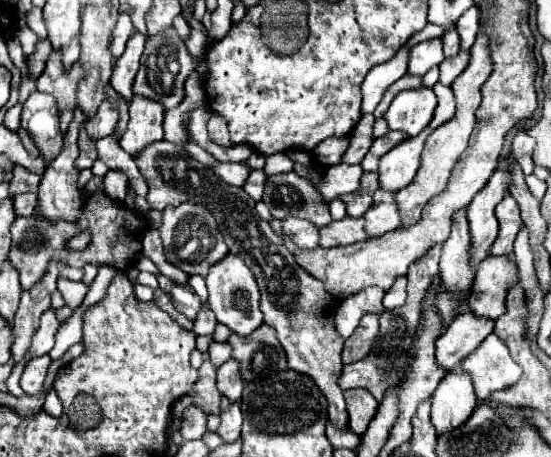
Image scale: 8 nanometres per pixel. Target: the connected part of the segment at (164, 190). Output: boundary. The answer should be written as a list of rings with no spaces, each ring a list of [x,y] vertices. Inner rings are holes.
[[[165,140],[151,144],[151,148],[139,156],[137,166],[149,184],[147,202],[153,210],[165,210],[169,204],[175,206],[181,202],[199,202],[207,204],[207,208],[215,212],[219,228],[223,228],[225,242],[233,244],[233,254],[239,254],[239,258],[245,260],[245,264],[255,272],[261,290],[261,310],[265,314],[265,322],[277,330],[277,338],[287,352],[289,368],[309,376],[329,402],[329,418],[337,426],[347,426],[345,400],[337,386],[337,378],[343,368],[341,350],[345,340],[337,334],[333,322],[337,312],[335,296],[325,290],[321,280],[315,280],[295,262],[293,254],[271,230],[269,222],[261,220],[253,212],[255,200],[249,198],[243,188],[225,184],[201,162],[189,158],[181,146]]]

